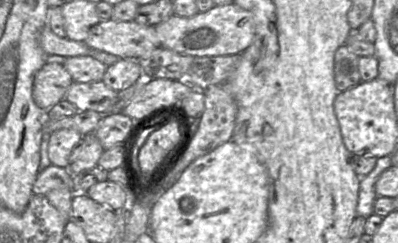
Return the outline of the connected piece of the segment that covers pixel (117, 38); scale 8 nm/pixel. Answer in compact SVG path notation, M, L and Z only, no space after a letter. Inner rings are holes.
M114 19L92 26L84 41L90 48L111 53L120 59L148 56L160 46L155 26Z

